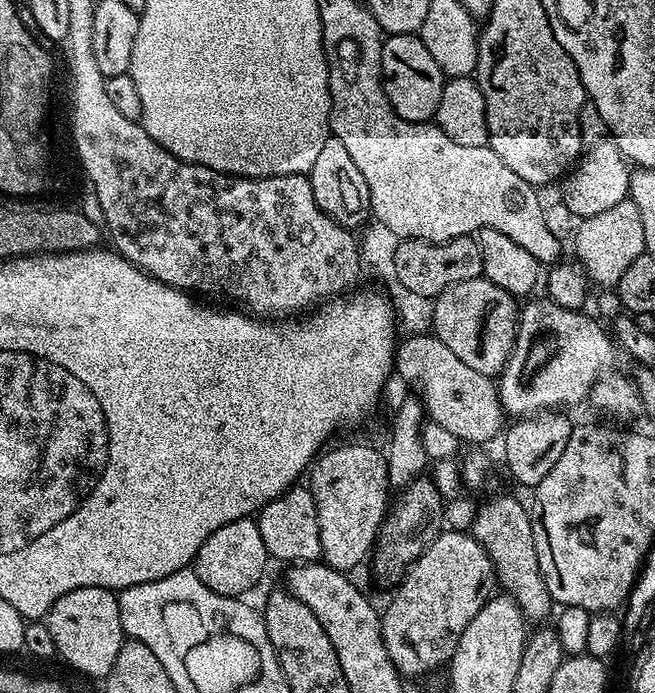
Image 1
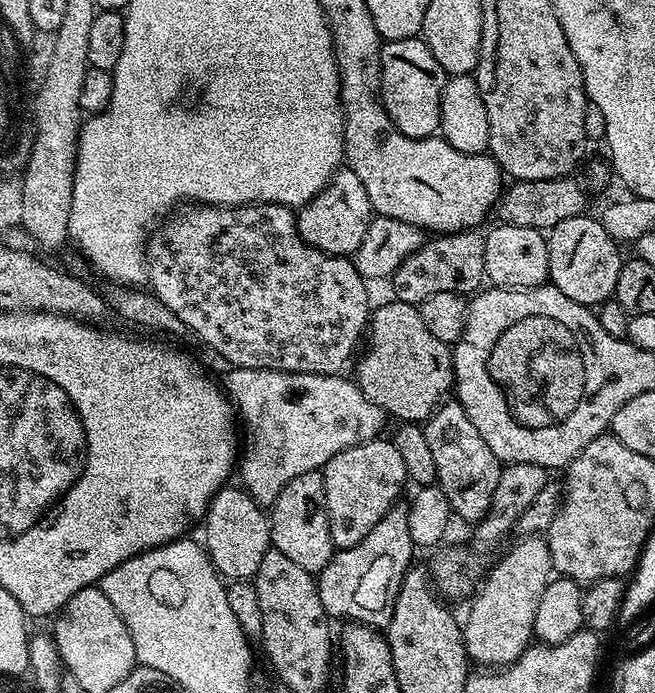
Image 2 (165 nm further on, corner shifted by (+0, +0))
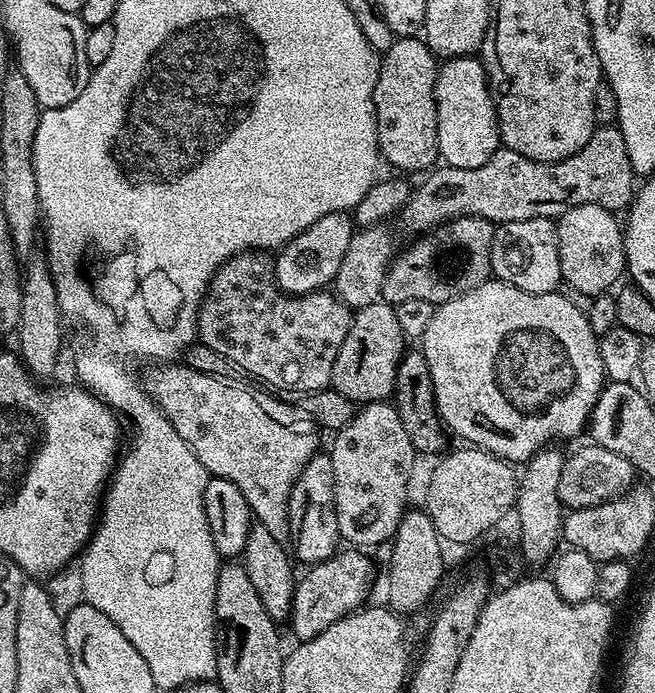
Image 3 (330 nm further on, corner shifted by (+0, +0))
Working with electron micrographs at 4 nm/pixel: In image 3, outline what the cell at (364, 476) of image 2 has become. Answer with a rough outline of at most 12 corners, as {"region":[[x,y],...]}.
{"region":[[395,403],[335,433],[341,541],[393,539],[418,453]]}

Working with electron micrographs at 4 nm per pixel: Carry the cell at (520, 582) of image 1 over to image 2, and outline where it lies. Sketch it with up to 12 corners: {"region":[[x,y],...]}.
{"region":[[459,400],[422,427],[451,511],[481,520],[502,461]]}

